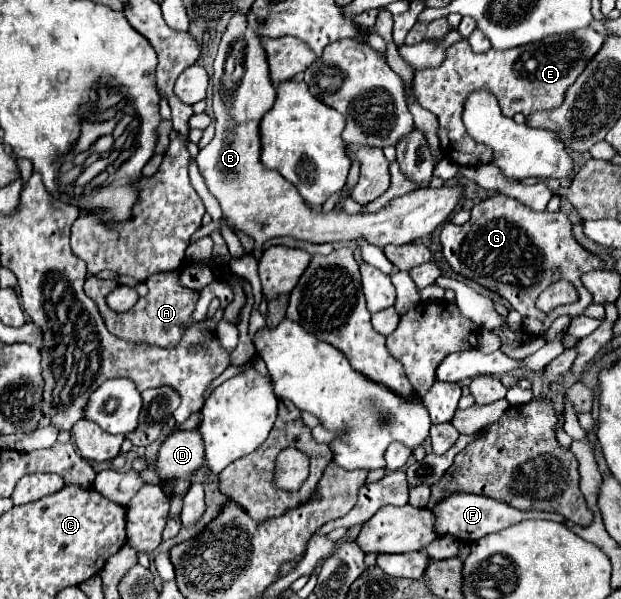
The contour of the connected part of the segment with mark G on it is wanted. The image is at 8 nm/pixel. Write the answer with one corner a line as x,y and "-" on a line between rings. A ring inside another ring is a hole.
493,195
477,203
471,209
471,219
463,227
445,223
439,241
453,271
507,299
509,305
523,317
523,333
531,337
543,337
551,323
561,315
583,315
583,311
593,303
593,297
583,287
581,275
587,271
605,269
603,259
595,257
575,241
571,233
571,221
563,211
537,213
505,195
-
559,279
569,279
579,289
579,301
575,305
559,307
549,315
539,313
535,307
537,297

